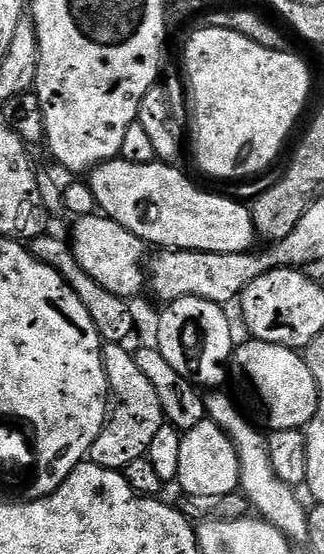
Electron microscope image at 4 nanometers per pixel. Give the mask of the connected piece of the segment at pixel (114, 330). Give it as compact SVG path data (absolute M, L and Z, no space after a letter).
M45 231L39 237L30 238L29 248L33 259L53 267L53 271L57 271L57 275L61 275L61 279L65 279L68 287L75 292L77 299L85 303L85 311L89 311L89 319L93 319L100 338L104 342L130 342L131 332L135 329L135 313L127 306L130 305L128 298L113 295L113 291L107 291L105 287L101 287L101 283L97 283L97 279L93 279L93 275L88 275L85 267L77 263L70 244L64 238L62 241L59 237L50 237L50 232Z

